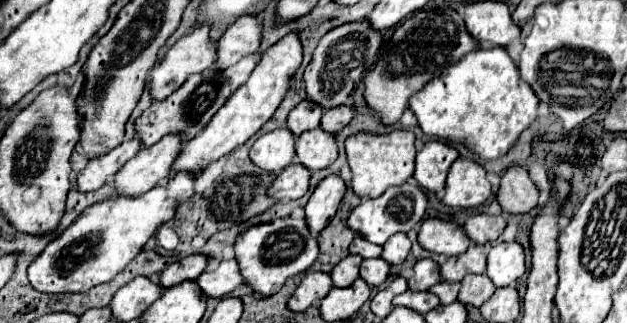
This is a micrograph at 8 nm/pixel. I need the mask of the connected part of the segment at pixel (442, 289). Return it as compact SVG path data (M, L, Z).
M441 281L441 283L433 285L433 289L429 289L429 291L431 291L431 293L435 293L435 295L439 295L441 303L443 303L443 305L447 305L447 303L453 303L453 301L457 299L459 289L461 289L461 285L459 285L459 283L447 283L447 281Z

